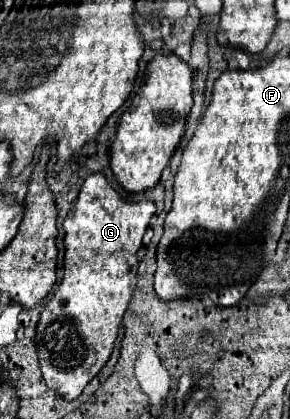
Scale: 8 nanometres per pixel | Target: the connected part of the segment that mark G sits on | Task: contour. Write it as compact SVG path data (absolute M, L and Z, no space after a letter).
M94 173L84 181L76 203L72 205L68 217L64 219L64 229L66 229L64 277L40 315L34 341L46 385L56 393L62 393L62 397L68 401L76 399L82 393L82 389L90 383L90 379L94 379L110 359L122 317L136 289L136 273L138 273L136 253L142 247L144 231L154 213L156 205L152 201L128 203L120 199L120 195L108 185L102 173Z

